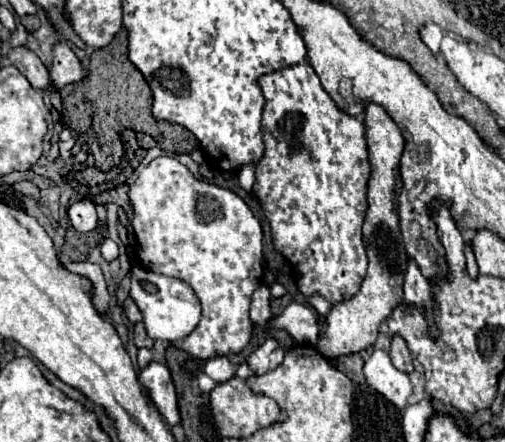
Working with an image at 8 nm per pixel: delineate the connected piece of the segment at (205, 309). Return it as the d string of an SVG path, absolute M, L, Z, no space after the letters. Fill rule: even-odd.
M172 156L154 158L130 186L128 194L134 206L132 228L148 268L188 282L202 304L202 318L180 342L180 348L202 360L238 354L252 338L248 310L254 290L262 284L264 272L264 232L258 218L238 194L196 180L192 172ZM200 198L212 200L220 210L204 218Z

